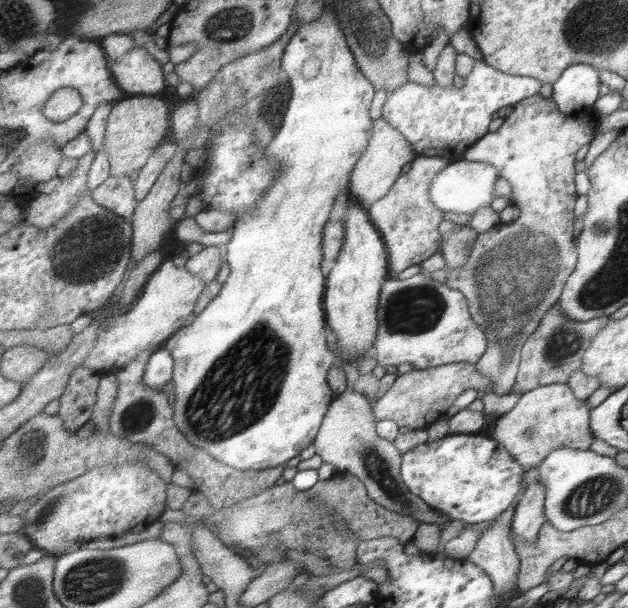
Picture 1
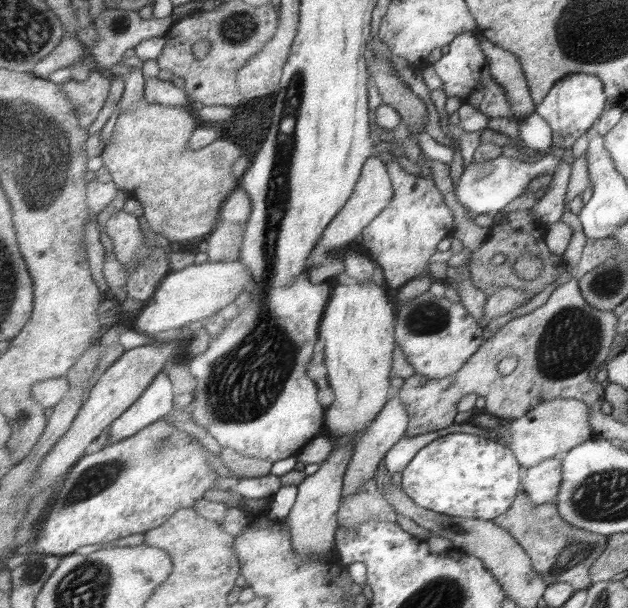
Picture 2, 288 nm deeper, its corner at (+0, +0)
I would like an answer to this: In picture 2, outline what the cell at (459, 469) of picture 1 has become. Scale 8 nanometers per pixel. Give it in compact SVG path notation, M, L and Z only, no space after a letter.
M447 434L425 446L403 470L405 492L433 512L495 522L507 514L523 490L525 468L507 444L475 434Z

